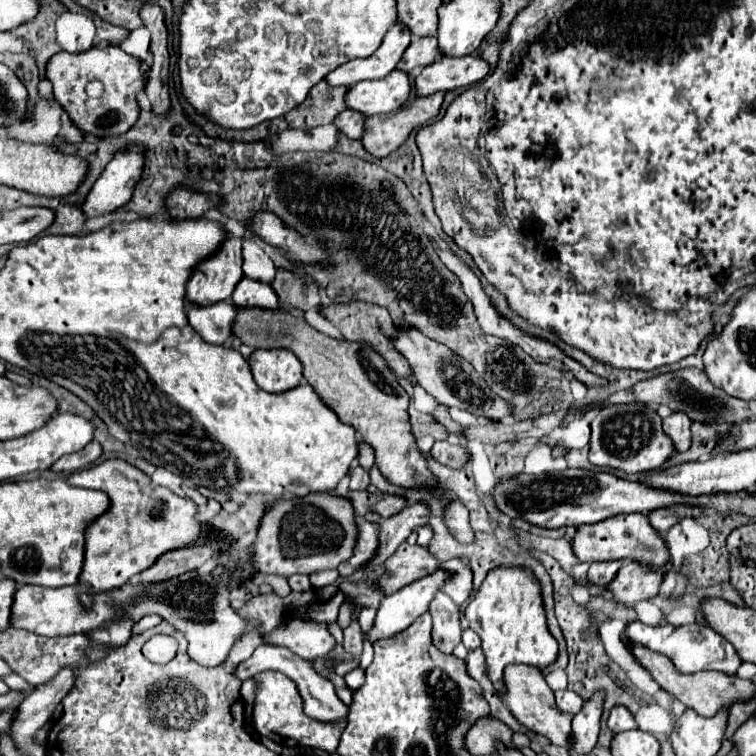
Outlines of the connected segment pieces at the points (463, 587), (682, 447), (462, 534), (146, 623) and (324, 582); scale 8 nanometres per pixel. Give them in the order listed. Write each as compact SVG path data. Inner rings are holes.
M461 559L445 561L441 567L455 573L455 575L443 585L441 591L445 591L445 593L461 607L465 601L469 601L469 597L471 597L471 593L473 593L473 585L471 585L473 573L471 573L471 569L469 569Z
M673 413L663 419L663 431L671 437L675 451L687 451L691 445L691 419L685 413Z
M453 501L449 505L449 509L447 509L447 525L449 525L449 529L453 531L453 535L459 541L469 543L473 539L473 531L469 527L469 513L461 503Z
M155 614L146 615L134 625L132 629L132 634L136 635L136 634L142 633L145 630L148 630L160 624L162 621L163 619L159 615L155 615Z
M336 569L316 572L309 576L310 582L315 589L332 584L338 577L339 573Z

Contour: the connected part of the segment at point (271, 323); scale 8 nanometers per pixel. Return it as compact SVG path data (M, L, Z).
M237 307L235 311L237 317L233 321L233 335L253 349L291 349L303 363L305 381L341 421L355 427L363 441L375 449L375 465L391 483L403 487L433 483L425 459L415 447L407 421L409 395L395 381L385 361L369 345L327 337L313 329L301 315L291 311L259 307Z

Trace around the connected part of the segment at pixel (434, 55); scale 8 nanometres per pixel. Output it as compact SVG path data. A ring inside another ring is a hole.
M415 37L409 45L409 49L403 53L403 59L399 61L397 69L401 71L413 71L415 67L425 67L429 63L435 63L441 59L441 49L437 47L437 37Z

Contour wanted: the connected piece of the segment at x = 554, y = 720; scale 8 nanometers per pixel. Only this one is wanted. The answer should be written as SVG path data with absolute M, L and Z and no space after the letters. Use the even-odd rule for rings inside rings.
M509 665L503 673L503 683L505 683L505 691L497 693L499 699L509 707L509 711L513 713L513 717L529 731L541 733L547 739L551 739L551 743L555 745L563 745L567 747L567 739L569 739L569 729L571 729L571 719L569 715L563 715L557 705L555 705L555 697L553 691L549 689L549 685L543 679L543 673L539 669L535 669L533 665Z

